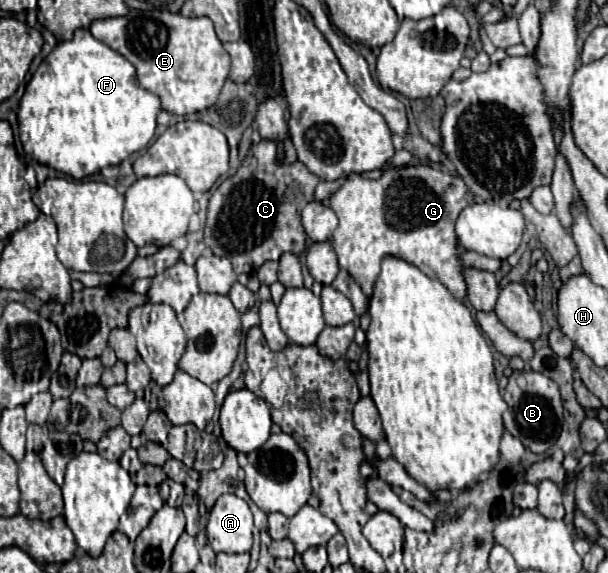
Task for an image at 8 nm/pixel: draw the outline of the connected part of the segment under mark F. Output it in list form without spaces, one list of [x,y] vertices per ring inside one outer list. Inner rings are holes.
[[[76,30],[72,40],[60,42],[38,66],[26,86],[18,108],[18,132],[24,152],[36,162],[64,172],[76,180],[92,176],[106,166],[118,166],[130,154],[148,146],[156,130],[160,98],[136,82],[134,66],[116,50],[96,40],[90,30]]]

